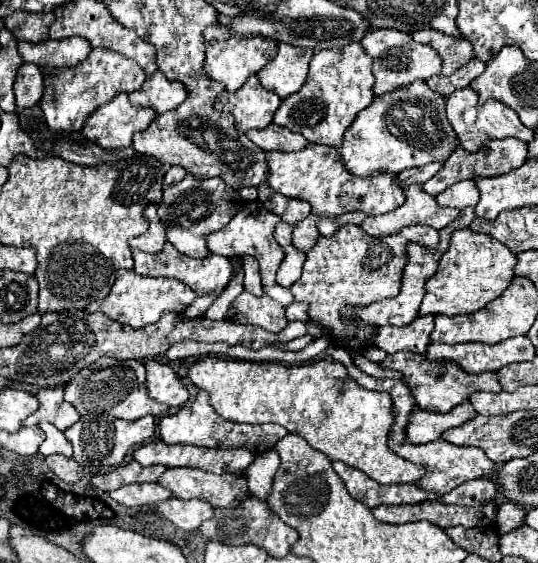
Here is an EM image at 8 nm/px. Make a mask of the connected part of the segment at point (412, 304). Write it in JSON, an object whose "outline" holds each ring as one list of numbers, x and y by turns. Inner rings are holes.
{"outline":[[468,206,460,212,460,216,450,222,446,228,440,230,440,244,436,248,426,248,422,244,416,244,416,242,410,242,406,246,406,266,404,266,404,274,402,274,402,286,400,286,400,292,398,296,394,298,386,298,382,302,372,302,368,306,350,306,350,308,342,308,342,316,348,324,356,324,356,326,386,326,386,324,392,324,392,326,404,326,404,324,410,324,416,316,418,316,418,308,420,308,420,302,422,302,422,296,424,296,424,282,434,276,436,272,436,266,438,266,438,256,442,256,442,252,446,252,448,244,450,244,450,236,454,230,458,228,466,228,470,226,470,222,476,218,474,214,474,208]]}

